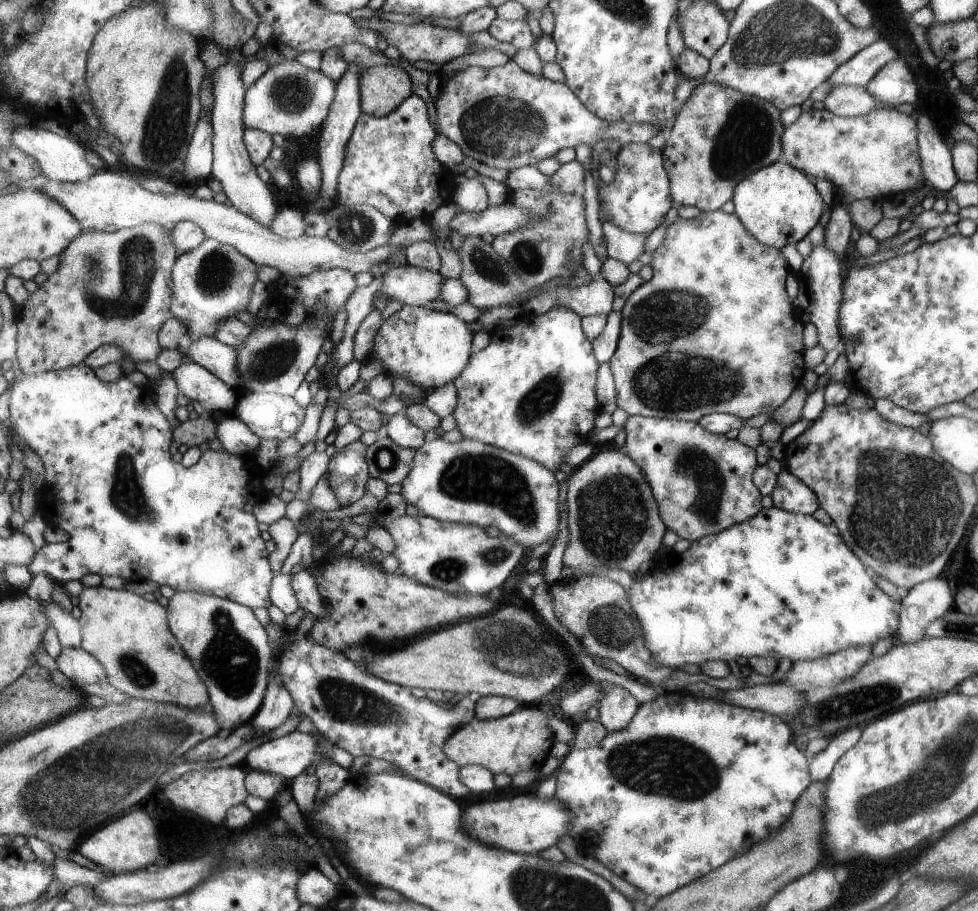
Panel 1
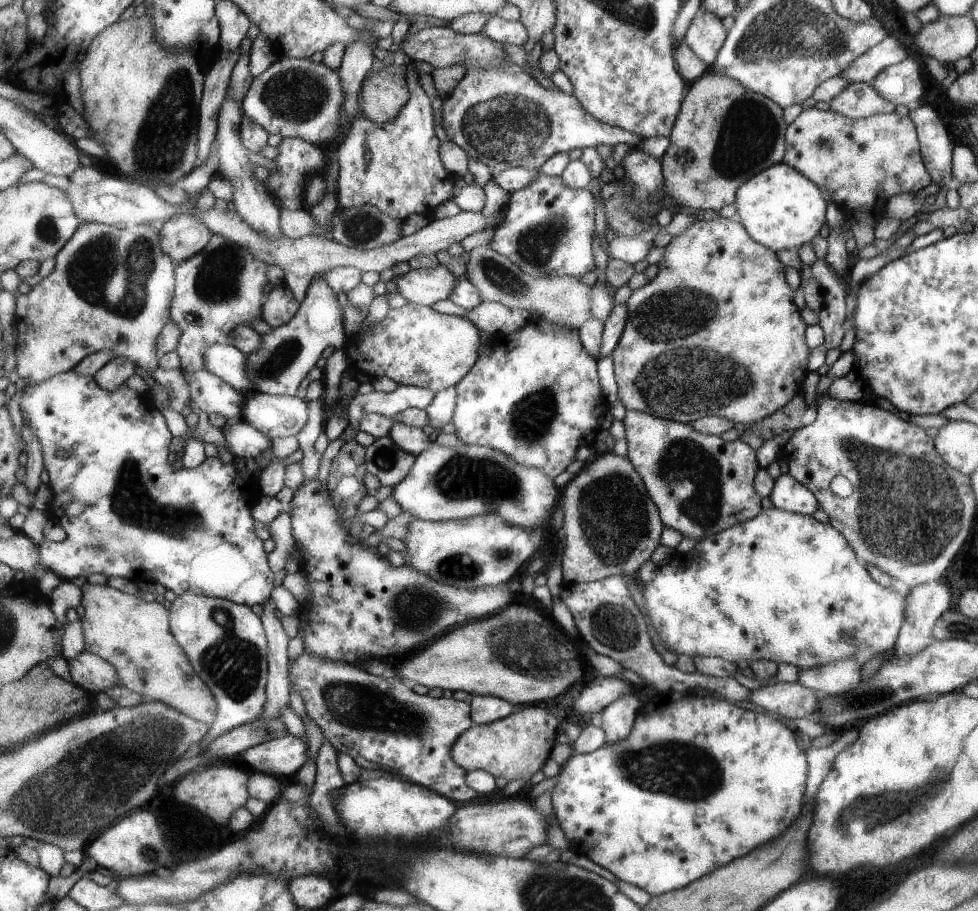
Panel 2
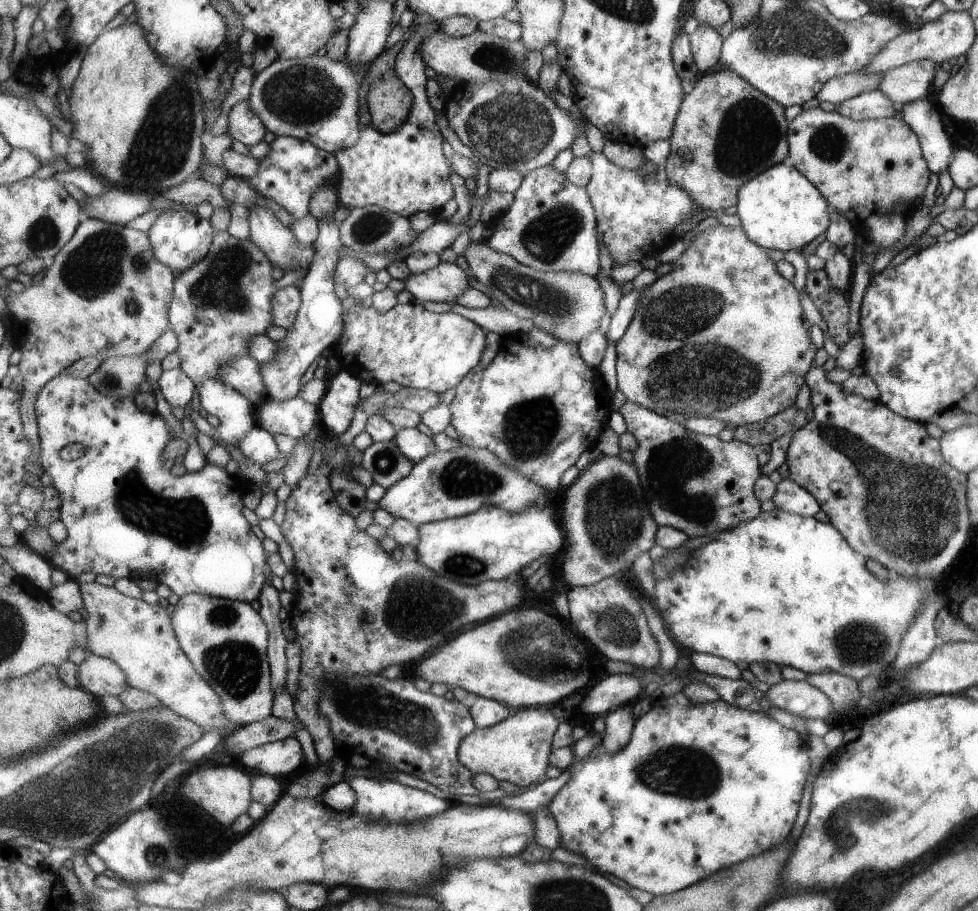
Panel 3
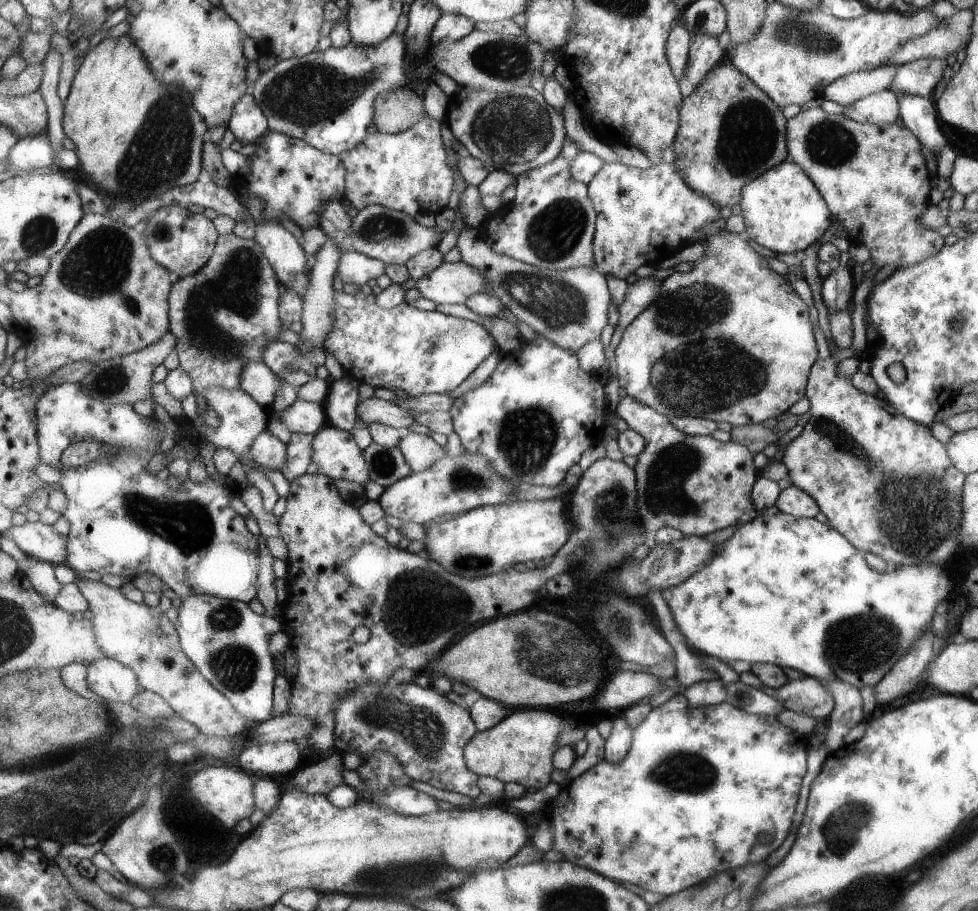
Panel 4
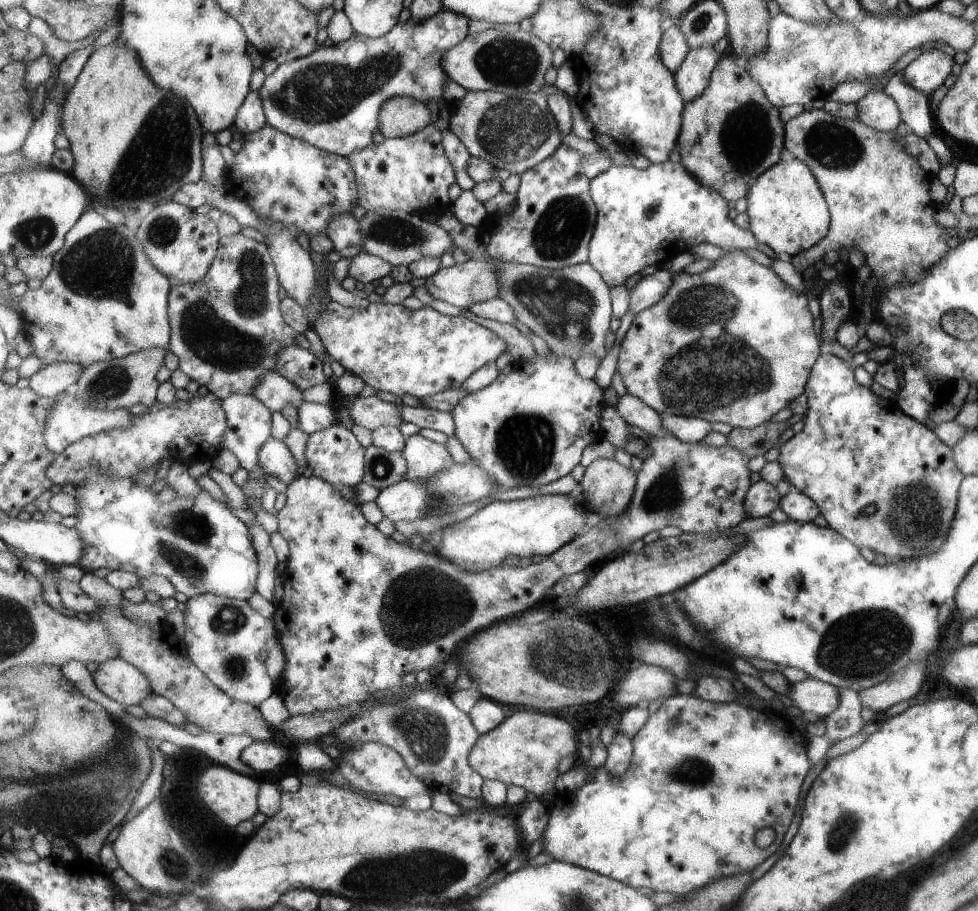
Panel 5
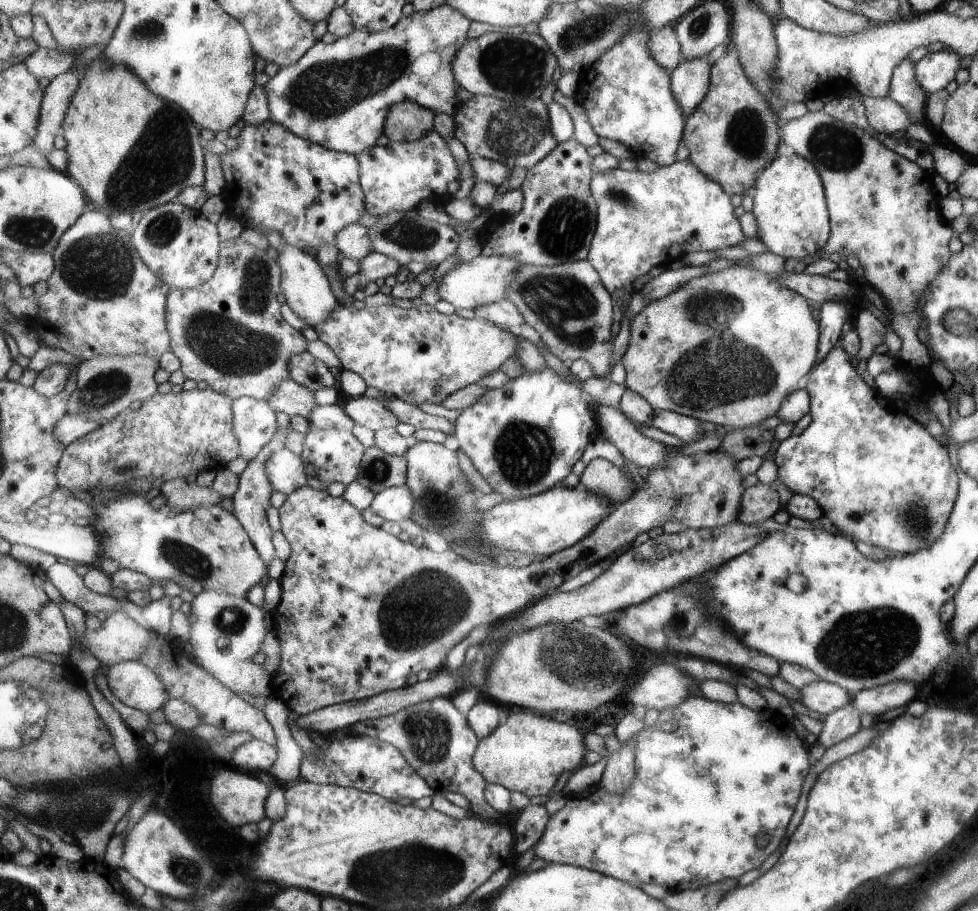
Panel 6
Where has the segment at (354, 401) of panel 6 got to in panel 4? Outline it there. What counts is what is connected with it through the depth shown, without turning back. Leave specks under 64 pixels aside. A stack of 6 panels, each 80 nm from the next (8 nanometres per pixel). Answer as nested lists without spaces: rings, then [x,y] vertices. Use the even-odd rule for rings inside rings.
[[[373,396],[359,403],[358,415],[368,426],[381,423],[396,429],[404,429],[416,422],[411,412],[403,410],[397,403],[392,404]]]

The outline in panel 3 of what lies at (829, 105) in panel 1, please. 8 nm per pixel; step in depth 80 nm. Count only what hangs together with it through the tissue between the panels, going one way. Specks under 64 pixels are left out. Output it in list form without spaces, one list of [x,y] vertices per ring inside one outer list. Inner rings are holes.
[[[879,89],[844,100],[835,106],[835,110],[854,121],[893,117],[895,114],[893,103]]]

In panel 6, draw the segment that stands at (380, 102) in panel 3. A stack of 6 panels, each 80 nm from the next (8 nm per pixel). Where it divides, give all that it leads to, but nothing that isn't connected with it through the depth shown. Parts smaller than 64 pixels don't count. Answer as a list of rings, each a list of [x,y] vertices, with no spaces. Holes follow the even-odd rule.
[[[412,101],[395,104],[385,118],[384,134],[390,141],[423,139],[435,129],[436,113]]]

